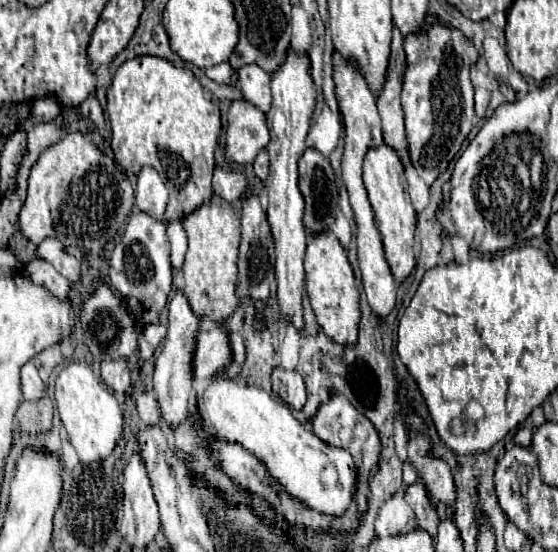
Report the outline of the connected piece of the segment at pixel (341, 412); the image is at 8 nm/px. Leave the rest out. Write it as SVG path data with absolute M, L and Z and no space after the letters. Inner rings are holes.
M334 394L326 404L320 406L320 410L316 412L316 416L312 418L312 430L314 434L330 444L330 446L340 446L340 448L348 448L348 452L352 454L354 458L354 464L356 464L356 470L358 470L358 498L356 500L364 500L366 504L366 494L368 494L368 476L372 472L372 468L376 466L378 462L378 456L380 456L380 440L378 440L378 434L374 430L374 426L368 422L368 418L364 418L344 396L340 394Z

